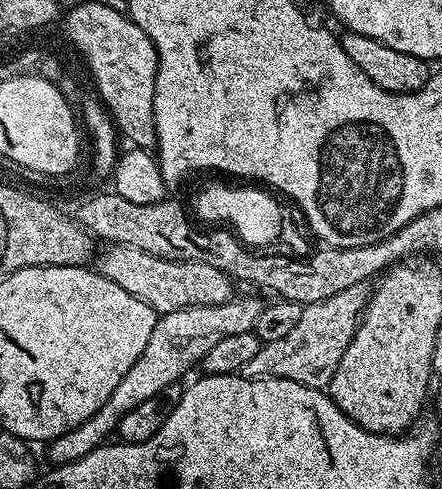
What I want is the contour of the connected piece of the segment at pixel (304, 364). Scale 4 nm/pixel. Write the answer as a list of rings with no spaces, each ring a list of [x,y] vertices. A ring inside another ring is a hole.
[[[356,284],[327,299],[304,305],[297,325],[281,340],[262,343],[257,356],[253,356],[249,364],[245,364],[242,373],[248,378],[293,380],[312,386],[315,390],[326,388],[333,380],[333,372],[337,372],[337,364],[341,364],[341,358],[355,338],[361,315],[368,305],[369,294],[361,287],[362,285]]]

